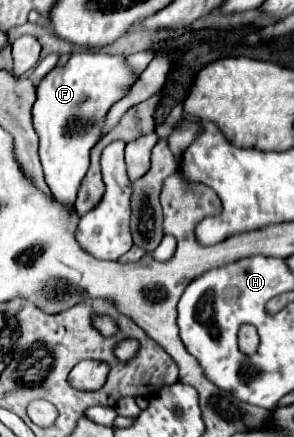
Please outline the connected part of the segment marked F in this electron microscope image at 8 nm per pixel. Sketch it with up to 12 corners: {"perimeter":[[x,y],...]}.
{"perimeter":[[73,53],[37,87],[33,123],[55,199],[73,213],[125,57]]}

